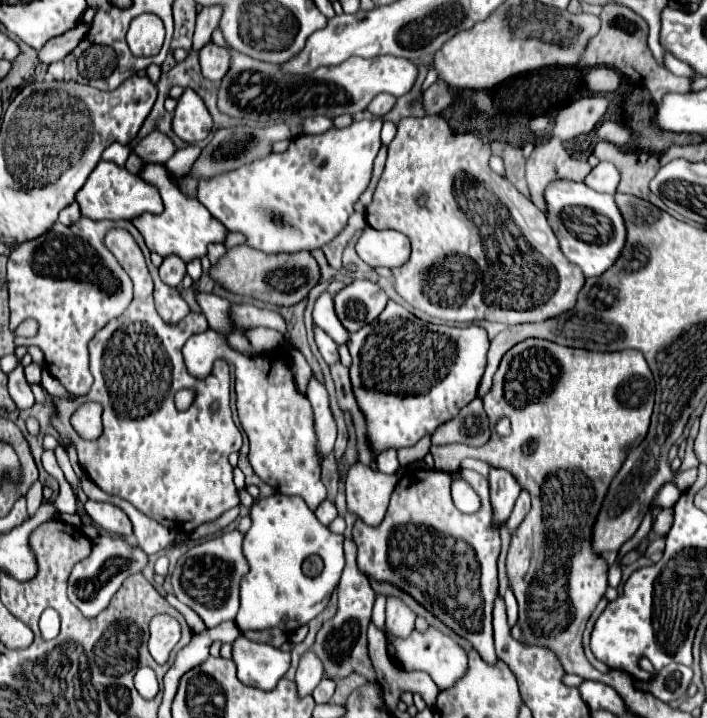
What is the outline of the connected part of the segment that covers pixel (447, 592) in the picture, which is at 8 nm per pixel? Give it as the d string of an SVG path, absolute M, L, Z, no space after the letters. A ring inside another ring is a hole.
M412 465L404 475L390 499L390 521L382 521L378 527L368 527L362 521L354 525L354 543L358 547L358 569L366 575L374 575L378 581L390 581L400 589L416 597L426 609L438 619L452 627L460 637L468 639L484 661L494 663L494 641L492 641L492 603L498 591L498 555L500 555L500 529L494 527L494 507L490 503L490 485L486 477L476 471L462 469L454 475L422 469ZM454 477L464 477L480 495L482 507L474 515L460 513L450 497L450 483Z

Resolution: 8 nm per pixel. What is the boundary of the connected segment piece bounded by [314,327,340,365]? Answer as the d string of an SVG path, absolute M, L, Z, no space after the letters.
M314 327L314 331L316 331L316 345L318 345L320 355L324 357L324 361L326 361L328 365L336 365L336 363L340 363L338 345L336 345L336 343L334 343L322 329L316 329L316 327Z

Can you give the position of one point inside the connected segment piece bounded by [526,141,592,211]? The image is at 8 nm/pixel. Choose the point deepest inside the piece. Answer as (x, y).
(550, 161)

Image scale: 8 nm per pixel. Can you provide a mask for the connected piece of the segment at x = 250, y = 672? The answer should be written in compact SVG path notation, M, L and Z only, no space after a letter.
M240 635L234 643L238 679L246 685L270 691L290 667L290 653L284 653L266 643L252 643Z

